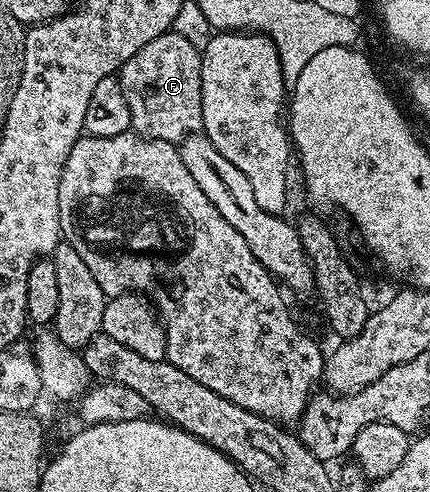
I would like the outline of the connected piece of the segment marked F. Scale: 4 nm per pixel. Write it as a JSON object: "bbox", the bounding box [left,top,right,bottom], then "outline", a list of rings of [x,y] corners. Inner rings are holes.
{"bbox":[117,33,202,144],"outline":[[[174,33],[161,34],[156,36],[156,40],[144,44],[144,48],[140,48],[140,52],[132,56],[132,60],[123,64],[117,80],[128,100],[130,130],[144,138],[178,144],[183,138],[202,130],[202,81],[200,80],[202,55],[197,45],[194,47],[184,35]]]}

